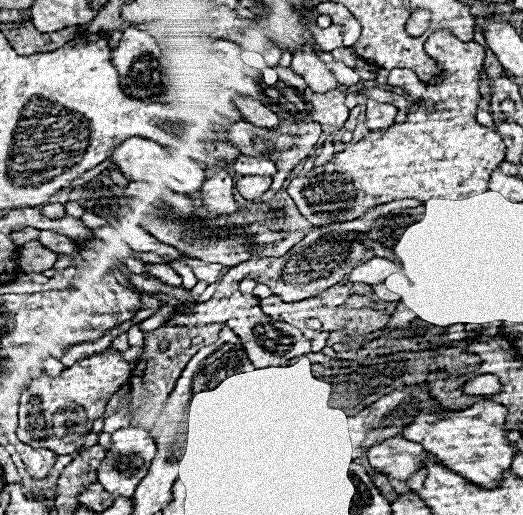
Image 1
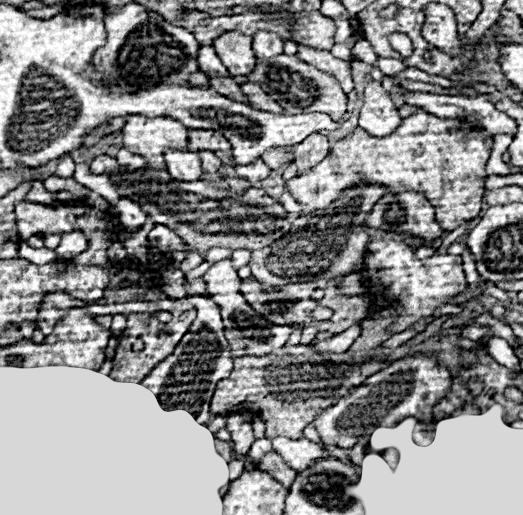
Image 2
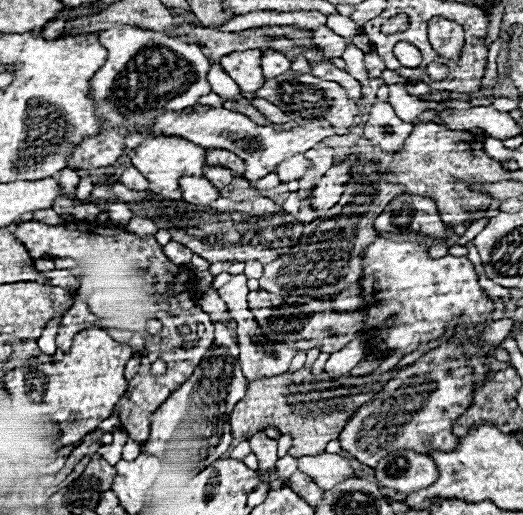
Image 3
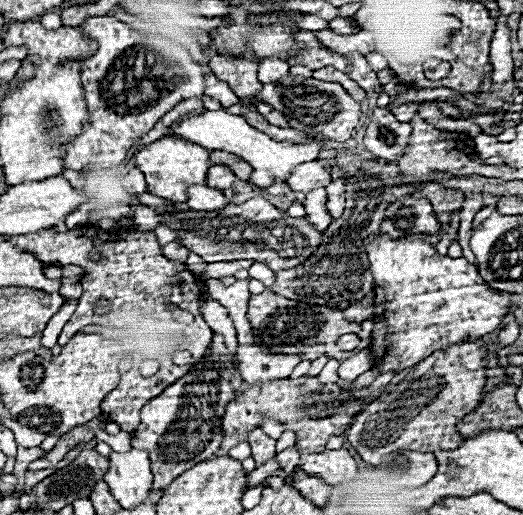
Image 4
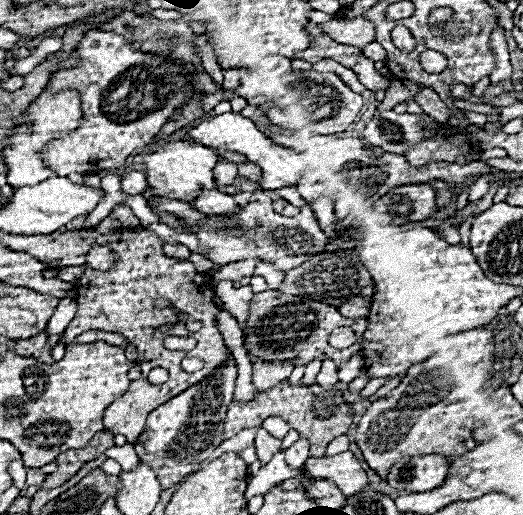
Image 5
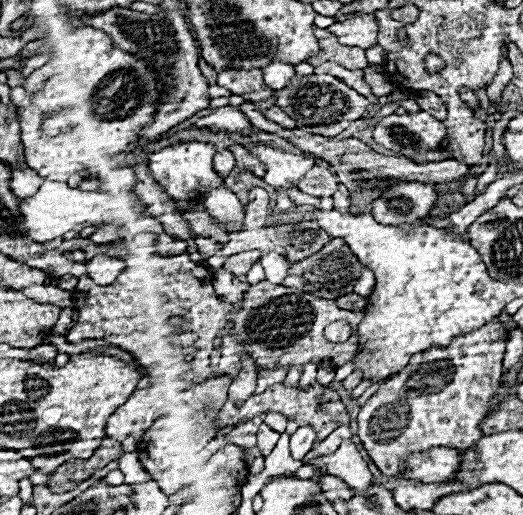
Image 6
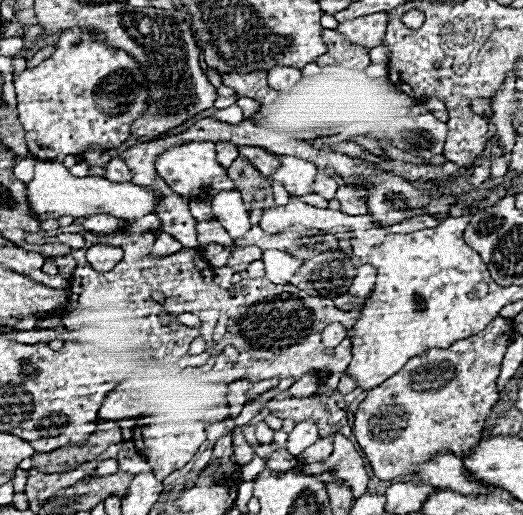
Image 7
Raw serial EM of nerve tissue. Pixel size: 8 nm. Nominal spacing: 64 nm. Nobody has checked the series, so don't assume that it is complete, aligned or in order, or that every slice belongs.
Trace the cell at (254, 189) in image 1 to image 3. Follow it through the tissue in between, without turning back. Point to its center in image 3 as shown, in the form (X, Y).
(269, 182)

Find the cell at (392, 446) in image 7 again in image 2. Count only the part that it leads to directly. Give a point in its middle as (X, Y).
(409, 387)

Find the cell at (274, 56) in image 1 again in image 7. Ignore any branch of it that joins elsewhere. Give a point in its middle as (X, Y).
(280, 78)

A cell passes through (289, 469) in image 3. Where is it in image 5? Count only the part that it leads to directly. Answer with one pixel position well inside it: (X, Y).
(295, 456)

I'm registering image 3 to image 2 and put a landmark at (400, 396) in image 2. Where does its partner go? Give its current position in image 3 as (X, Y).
(414, 409)

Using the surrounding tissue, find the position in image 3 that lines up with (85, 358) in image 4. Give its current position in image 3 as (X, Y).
(89, 359)

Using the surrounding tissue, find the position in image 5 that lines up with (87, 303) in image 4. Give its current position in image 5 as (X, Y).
(87, 307)

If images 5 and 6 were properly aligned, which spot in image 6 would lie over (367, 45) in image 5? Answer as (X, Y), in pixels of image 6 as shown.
(367, 48)

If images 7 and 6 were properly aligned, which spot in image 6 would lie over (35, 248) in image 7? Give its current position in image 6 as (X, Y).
(38, 263)

